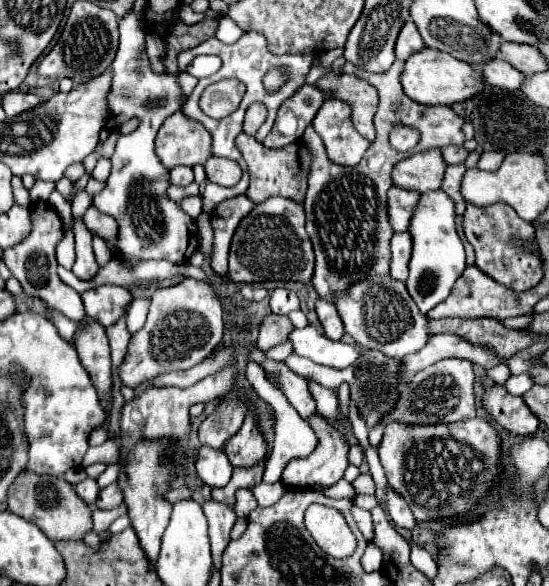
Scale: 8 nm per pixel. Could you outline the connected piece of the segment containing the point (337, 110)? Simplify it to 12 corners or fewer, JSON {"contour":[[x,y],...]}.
{"contour":[[327,100],[313,128],[335,164],[355,166],[369,142],[351,106]]}

